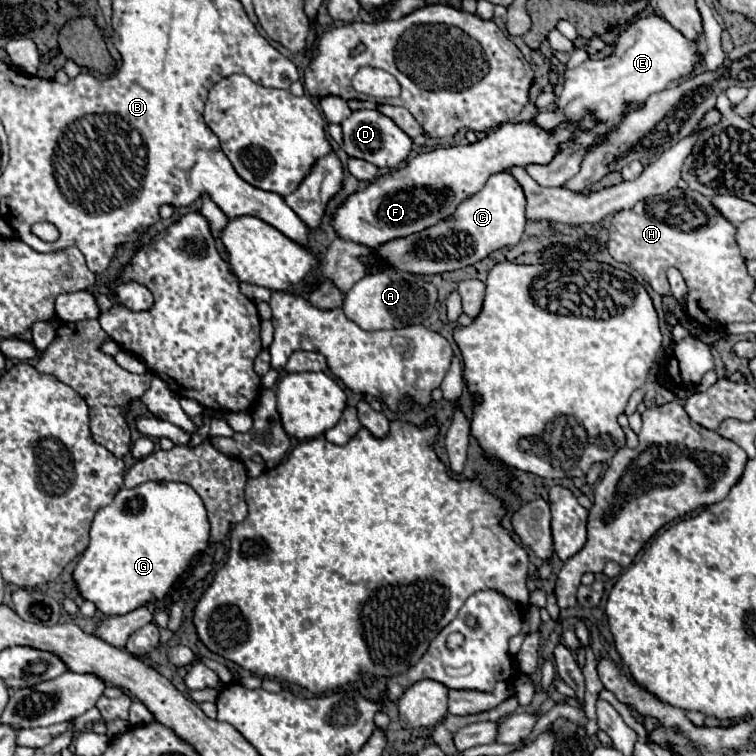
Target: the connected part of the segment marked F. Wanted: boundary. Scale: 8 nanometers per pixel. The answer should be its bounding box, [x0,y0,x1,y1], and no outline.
[331,123,573,247]

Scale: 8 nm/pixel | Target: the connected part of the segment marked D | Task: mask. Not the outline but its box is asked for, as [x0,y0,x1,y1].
[341,111,411,167]

